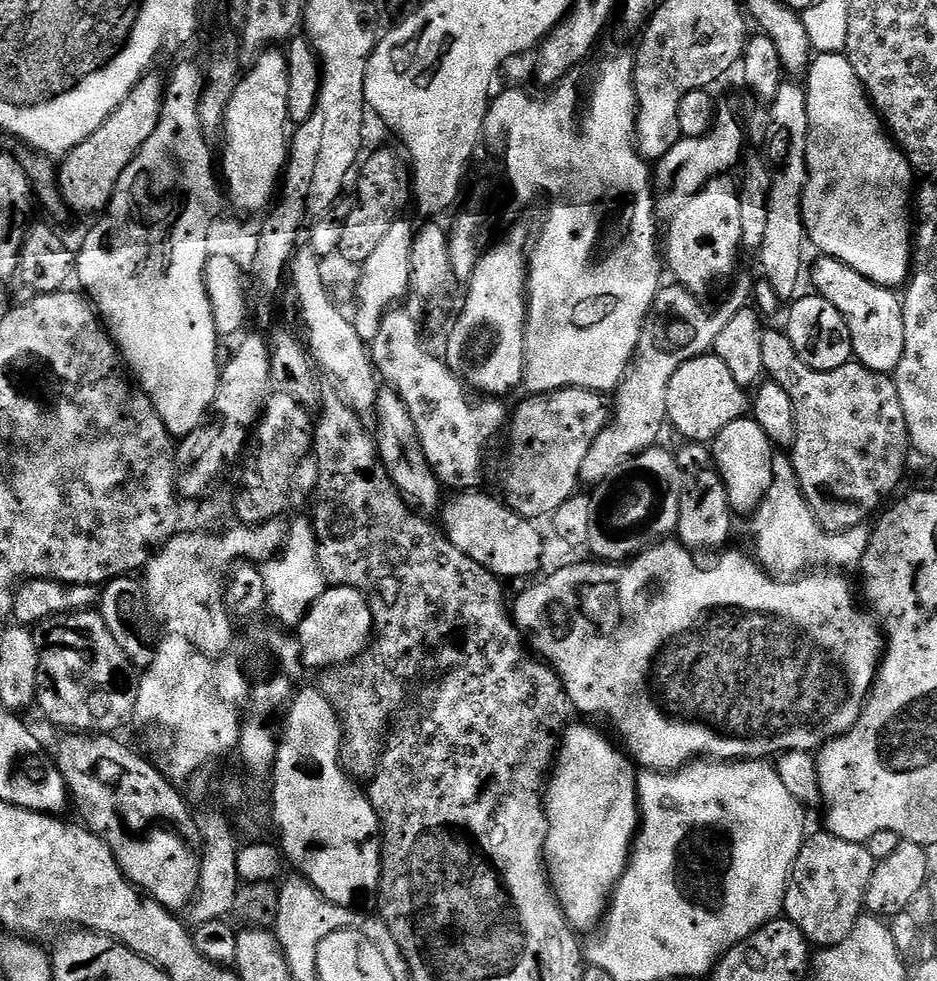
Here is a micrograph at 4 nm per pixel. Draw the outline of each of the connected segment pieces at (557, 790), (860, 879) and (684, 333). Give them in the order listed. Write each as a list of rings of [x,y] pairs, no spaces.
[[[572,722],[564,729],[564,738],[556,753],[554,767],[550,773],[550,779],[546,784],[548,837],[546,838],[546,846],[544,847],[544,863],[548,873],[548,880],[552,883],[552,892],[560,904],[560,909],[564,912],[564,917],[568,919],[568,923],[572,925],[577,933],[583,934],[583,932],[590,931],[591,928],[599,929],[601,927],[602,921],[605,919],[610,907],[612,893],[615,892],[616,885],[620,883],[620,879],[624,877],[624,871],[628,869],[628,857],[632,855],[632,845],[640,827],[640,799],[636,793],[636,777],[638,772],[634,767],[633,761],[611,739],[608,741],[598,729],[591,728],[588,725],[591,723],[580,723],[584,724]]]
[[[827,830],[807,837],[798,850],[785,890],[783,915],[808,939],[809,945],[833,948],[854,930],[865,911],[864,899],[878,861],[867,844],[846,842]]]
[[[739,280],[727,293],[728,301],[721,308],[707,308],[704,305],[707,303],[701,297],[679,286],[664,286],[657,292],[652,311],[644,319],[644,329],[636,352],[632,355],[628,375],[621,380],[620,387],[614,393],[614,418],[609,419],[598,438],[594,438],[594,446],[590,446],[582,461],[581,485],[603,484],[615,476],[619,468],[626,466],[626,462],[635,460],[636,456],[658,444],[664,426],[666,428],[669,423],[667,391],[670,378],[674,378],[674,374],[686,366],[686,362],[709,355],[715,349],[718,334],[722,334],[722,326],[726,326],[726,322],[730,322],[730,318],[734,318],[734,314],[738,314],[738,310],[742,310],[753,299],[753,281]]]

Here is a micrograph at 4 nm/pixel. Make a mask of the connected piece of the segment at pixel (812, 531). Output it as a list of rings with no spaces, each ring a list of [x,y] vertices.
[[[773,455],[772,465],[774,478],[770,490],[751,517],[752,544],[756,547],[754,556],[760,567],[776,578],[796,578],[813,570],[859,569],[872,537],[872,528],[861,526],[844,532],[827,532],[808,509],[806,498],[798,486],[791,455]]]

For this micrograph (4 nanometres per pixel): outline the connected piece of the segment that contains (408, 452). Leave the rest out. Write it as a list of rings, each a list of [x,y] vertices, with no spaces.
[[[389,386],[381,387],[376,399],[374,413],[374,439],[376,449],[380,451],[380,461],[384,464],[390,482],[400,492],[406,501],[417,513],[429,518],[435,517],[442,508],[442,485],[430,462],[426,462],[426,454],[422,454],[422,444],[418,442],[418,430],[414,430],[414,420],[410,418],[410,410],[406,410],[406,402],[396,393],[396,389]]]

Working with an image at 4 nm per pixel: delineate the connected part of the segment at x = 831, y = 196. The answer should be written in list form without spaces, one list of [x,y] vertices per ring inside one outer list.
[[[820,54],[810,65],[808,89],[808,181],[804,187],[802,210],[804,230],[817,253],[846,262],[858,274],[893,290],[907,281],[912,270],[914,247],[914,173],[908,157],[886,131],[885,121],[872,107],[854,66],[847,55]]]

